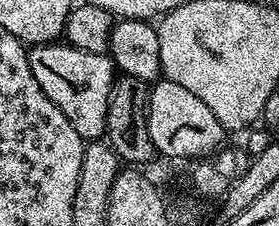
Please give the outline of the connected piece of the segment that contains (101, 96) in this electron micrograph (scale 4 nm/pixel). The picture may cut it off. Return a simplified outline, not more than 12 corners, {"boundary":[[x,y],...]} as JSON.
{"boundary":[[30,46],[32,76],[84,140],[106,132],[109,53]]}

